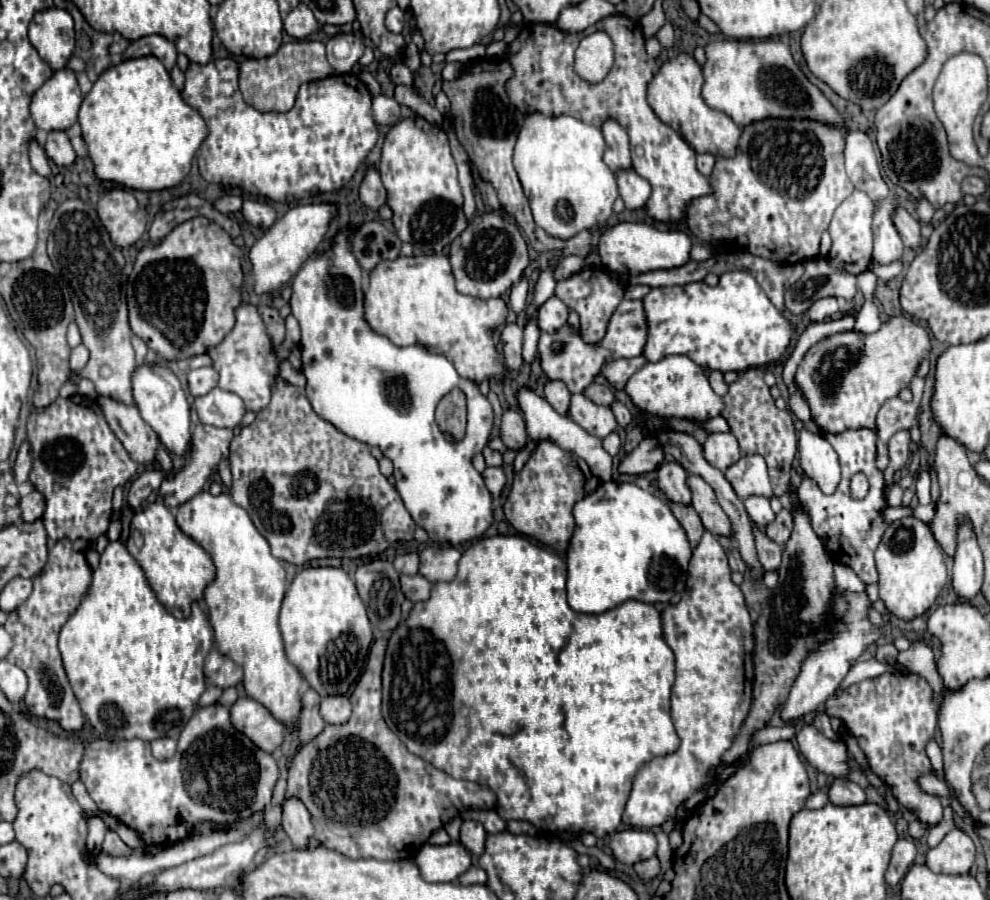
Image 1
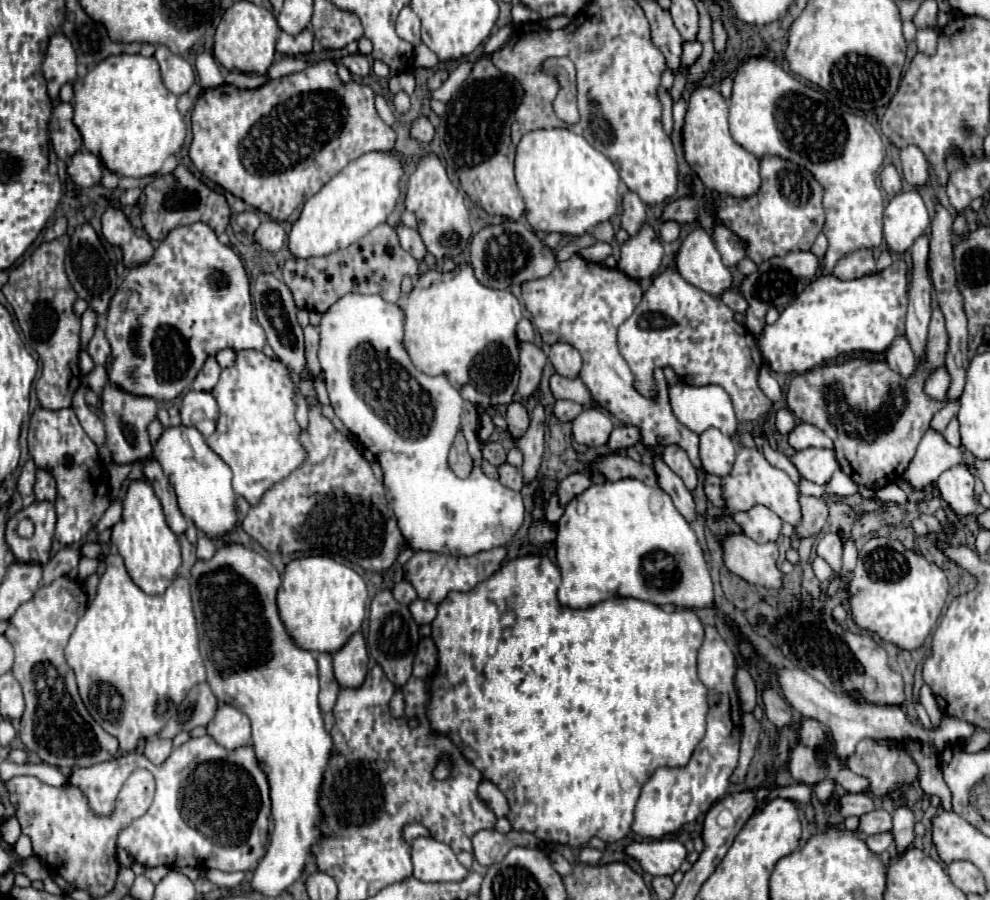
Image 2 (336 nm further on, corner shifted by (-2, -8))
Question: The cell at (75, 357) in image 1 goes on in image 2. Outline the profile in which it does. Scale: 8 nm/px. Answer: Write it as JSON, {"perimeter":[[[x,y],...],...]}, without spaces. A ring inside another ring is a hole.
{"perimeter":[[[86,310],[82,314],[82,332],[80,332],[80,338],[82,338],[82,348],[86,346],[86,342],[92,338],[94,334],[94,328],[96,328],[96,314],[92,314],[92,310]]]}

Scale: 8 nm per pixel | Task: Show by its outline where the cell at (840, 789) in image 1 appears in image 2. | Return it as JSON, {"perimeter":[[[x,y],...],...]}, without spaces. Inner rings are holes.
{"perimeter":[[[878,808],[874,812],[868,812],[860,818],[860,828],[858,828],[862,834],[870,836],[870,834],[882,834],[882,832],[890,832],[892,830],[892,816]]]}

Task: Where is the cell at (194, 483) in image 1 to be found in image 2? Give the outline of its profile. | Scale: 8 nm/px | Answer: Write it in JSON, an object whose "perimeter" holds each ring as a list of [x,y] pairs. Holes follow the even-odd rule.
{"perimeter":[[[240,350],[234,366],[224,368],[218,384],[212,388],[212,396],[218,402],[218,424],[216,432],[206,438],[206,444],[232,468],[234,492],[252,506],[276,482],[300,468],[306,458],[300,442],[302,430],[294,416],[294,394],[296,386],[284,362],[254,350]]]}

